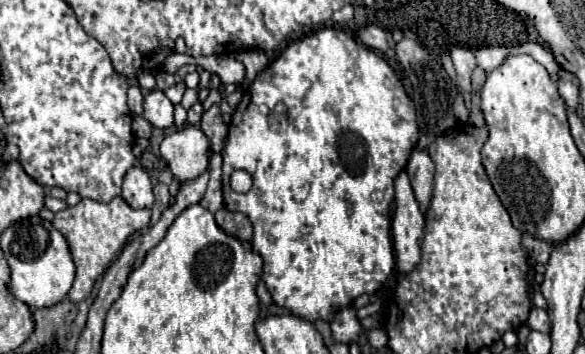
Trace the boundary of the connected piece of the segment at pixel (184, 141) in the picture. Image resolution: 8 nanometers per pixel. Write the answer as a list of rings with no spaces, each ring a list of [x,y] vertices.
[[[187,125],[163,139],[161,157],[177,181],[191,181],[207,169],[211,141],[197,125]]]

